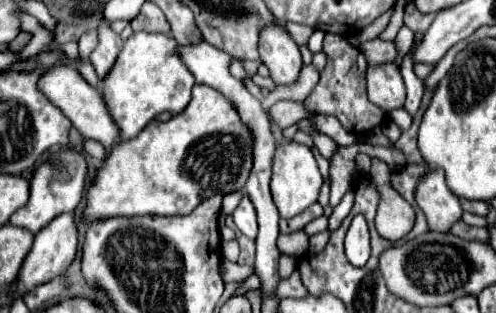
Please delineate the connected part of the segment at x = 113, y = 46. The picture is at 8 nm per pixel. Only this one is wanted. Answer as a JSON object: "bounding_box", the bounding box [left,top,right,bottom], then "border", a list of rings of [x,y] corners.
{"bounding_box":[89,21,123,79],"border":[[[103,21],[103,25],[99,27],[99,45],[95,47],[95,51],[89,55],[97,75],[101,79],[105,79],[105,75],[111,71],[111,67],[117,61],[117,55],[123,49],[123,41],[119,35],[115,35],[109,29],[109,21]]]}

